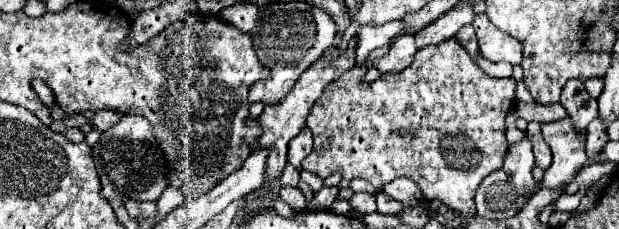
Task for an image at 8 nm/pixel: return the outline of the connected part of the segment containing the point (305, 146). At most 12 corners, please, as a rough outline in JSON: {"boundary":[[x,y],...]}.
{"boundary":[[303,128],[289,142],[289,164],[299,168],[311,152],[313,134]]}

